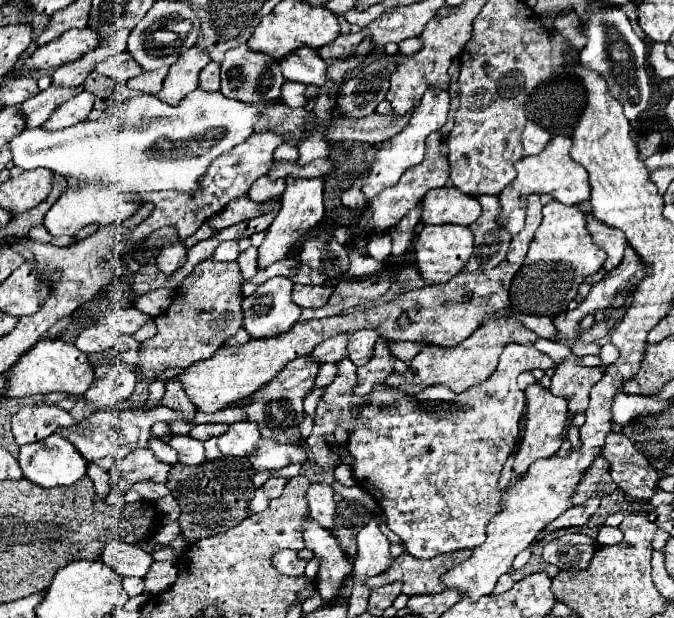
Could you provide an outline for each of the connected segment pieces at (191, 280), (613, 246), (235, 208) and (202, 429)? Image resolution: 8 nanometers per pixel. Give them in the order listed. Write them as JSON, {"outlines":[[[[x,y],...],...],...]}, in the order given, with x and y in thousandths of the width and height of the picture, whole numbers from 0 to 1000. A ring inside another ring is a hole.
{"outlines":[[[[313,417],[295,424],[263,466],[257,492],[230,515],[233,540],[209,557],[203,595],[218,612],[230,612],[248,595],[280,595],[292,583],[307,583],[361,528],[358,489],[358,440],[352,424],[319,424]]],[[[877,346],[871,350],[871,372],[880,382],[880,392],[901,408],[901,421],[895,427],[895,434],[904,440],[909,434],[915,434],[915,427],[924,421],[924,408],[927,408],[927,379],[915,369],[898,366],[889,356],[883,356]]],[[[352,320],[340,333],[334,333],[334,340],[313,350],[307,356],[307,362],[322,375],[322,372],[334,372],[340,366],[349,366],[361,356],[372,356],[372,353],[381,353],[387,346],[396,346],[405,337],[408,337],[408,327],[384,330],[384,327],[375,327],[372,320]]],[[[295,686],[289,689],[289,696],[283,696],[280,702],[289,712],[310,712],[316,706],[328,706],[331,699],[337,699],[337,686]]]]}

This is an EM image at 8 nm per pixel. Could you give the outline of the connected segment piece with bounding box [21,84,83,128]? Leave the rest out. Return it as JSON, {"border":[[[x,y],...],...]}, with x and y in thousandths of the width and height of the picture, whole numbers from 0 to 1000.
{"border":[[[73,139],[70,146],[58,149],[55,155],[43,159],[40,165],[31,168],[34,184],[40,188],[40,207],[55,207],[64,204],[67,194],[73,194],[73,188],[102,159],[114,155],[117,149],[123,149],[123,139],[114,142],[85,142],[85,139]]]}

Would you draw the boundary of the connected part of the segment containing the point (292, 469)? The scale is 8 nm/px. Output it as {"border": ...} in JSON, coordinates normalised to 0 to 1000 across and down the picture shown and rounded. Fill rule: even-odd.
{"border":[[[438,749],[424,754],[423,757],[417,757],[412,761],[401,761],[402,770],[414,772],[414,773],[426,773],[430,777],[432,773],[445,769],[448,759],[448,751]]]}

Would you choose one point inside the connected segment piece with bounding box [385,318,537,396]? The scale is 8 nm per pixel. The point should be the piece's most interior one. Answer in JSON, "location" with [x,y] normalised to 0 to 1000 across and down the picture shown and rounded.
{"location":[705,581]}

